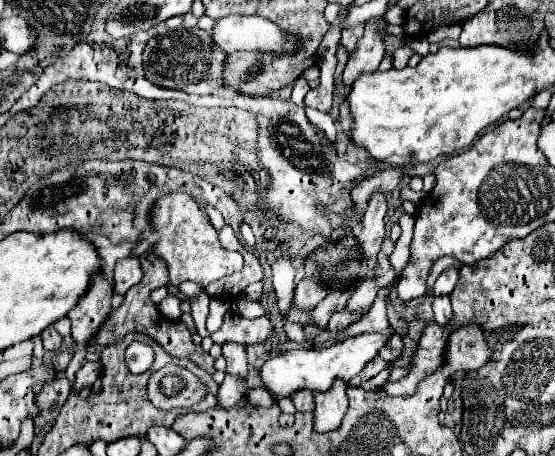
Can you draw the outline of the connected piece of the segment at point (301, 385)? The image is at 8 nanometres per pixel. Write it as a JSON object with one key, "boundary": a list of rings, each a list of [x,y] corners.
{"boundary":[[[387,328],[387,330],[375,332],[375,334],[359,334],[355,338],[349,338],[345,342],[341,342],[341,344],[333,344],[331,348],[285,350],[283,354],[269,358],[261,366],[261,370],[259,370],[261,382],[263,382],[265,390],[269,390],[275,400],[291,398],[299,390],[311,390],[311,392],[329,390],[337,378],[349,382],[353,376],[357,376],[363,370],[363,366],[377,354],[377,350],[381,346],[385,346],[391,332],[393,330]]]}

